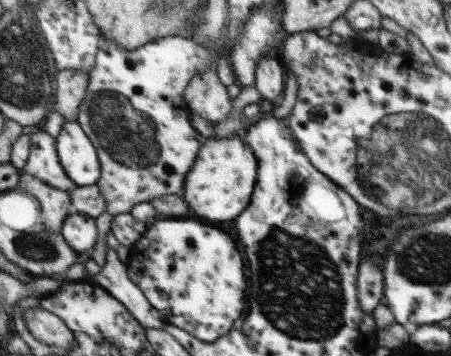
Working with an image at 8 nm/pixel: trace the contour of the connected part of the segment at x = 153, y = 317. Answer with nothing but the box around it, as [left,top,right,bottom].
[91,244,166,330]

